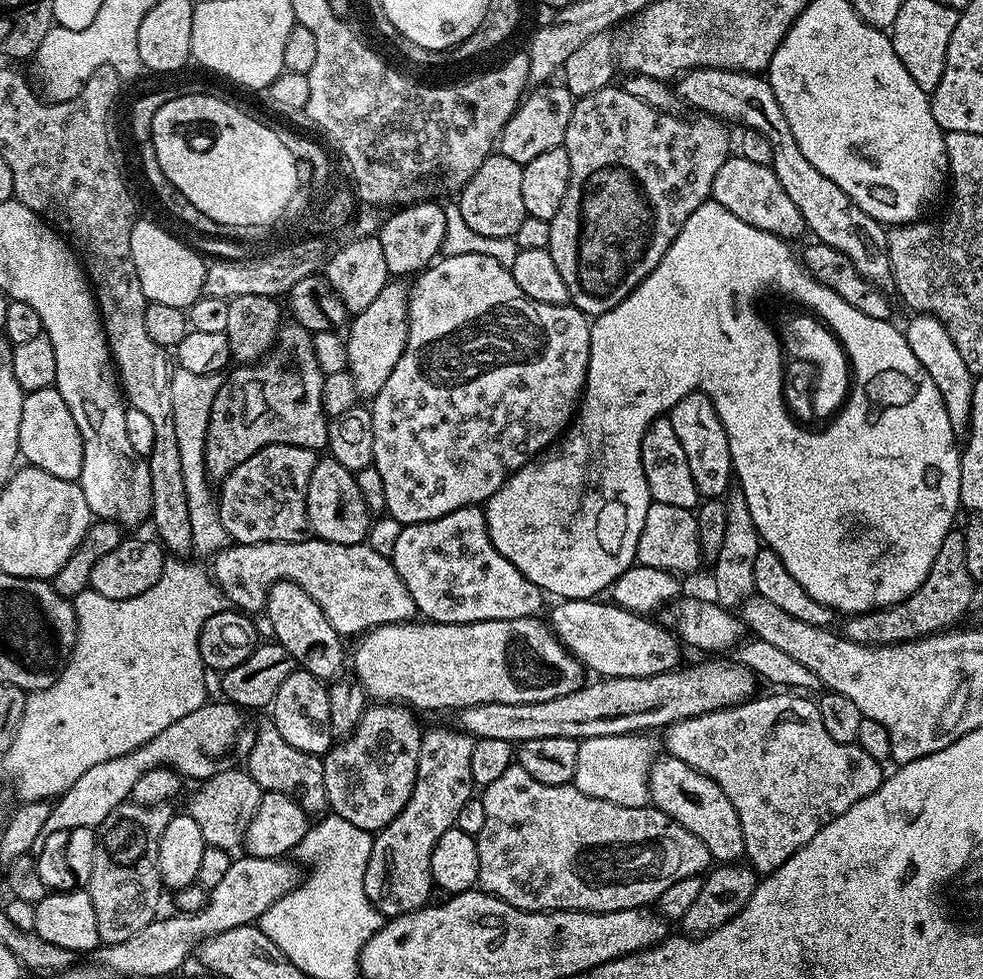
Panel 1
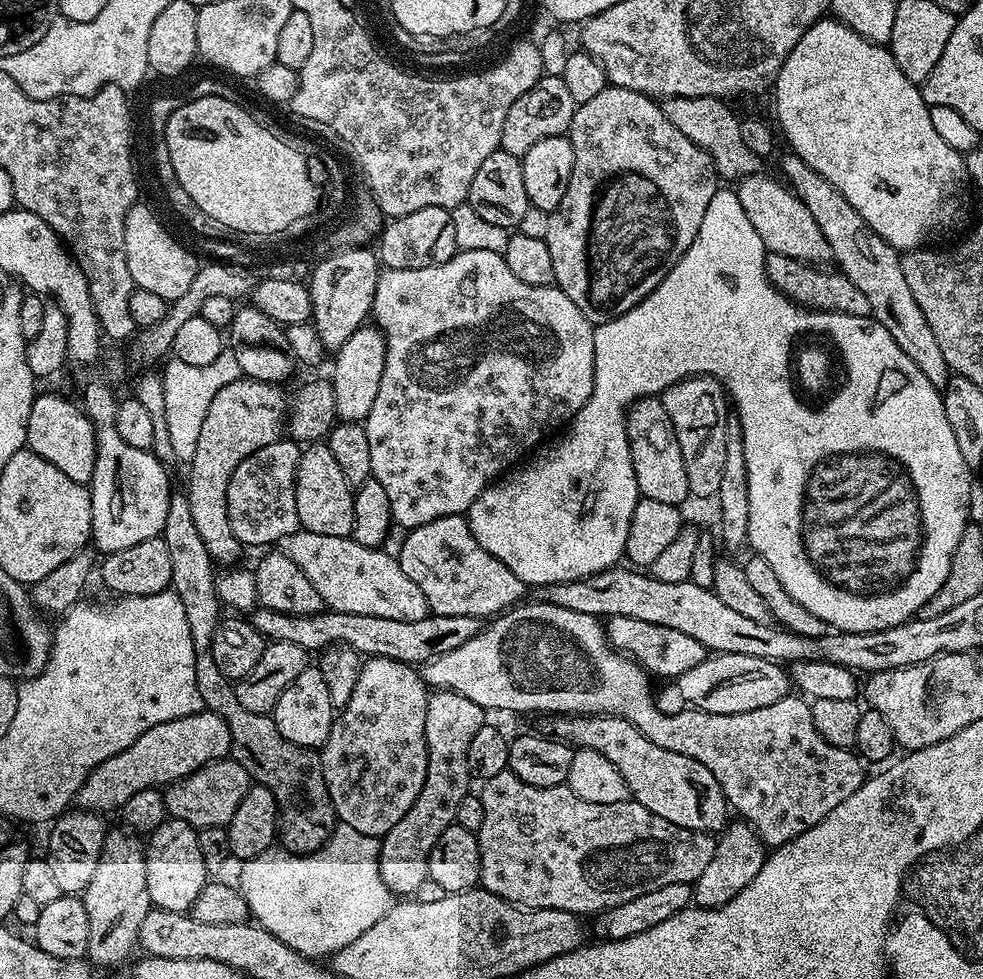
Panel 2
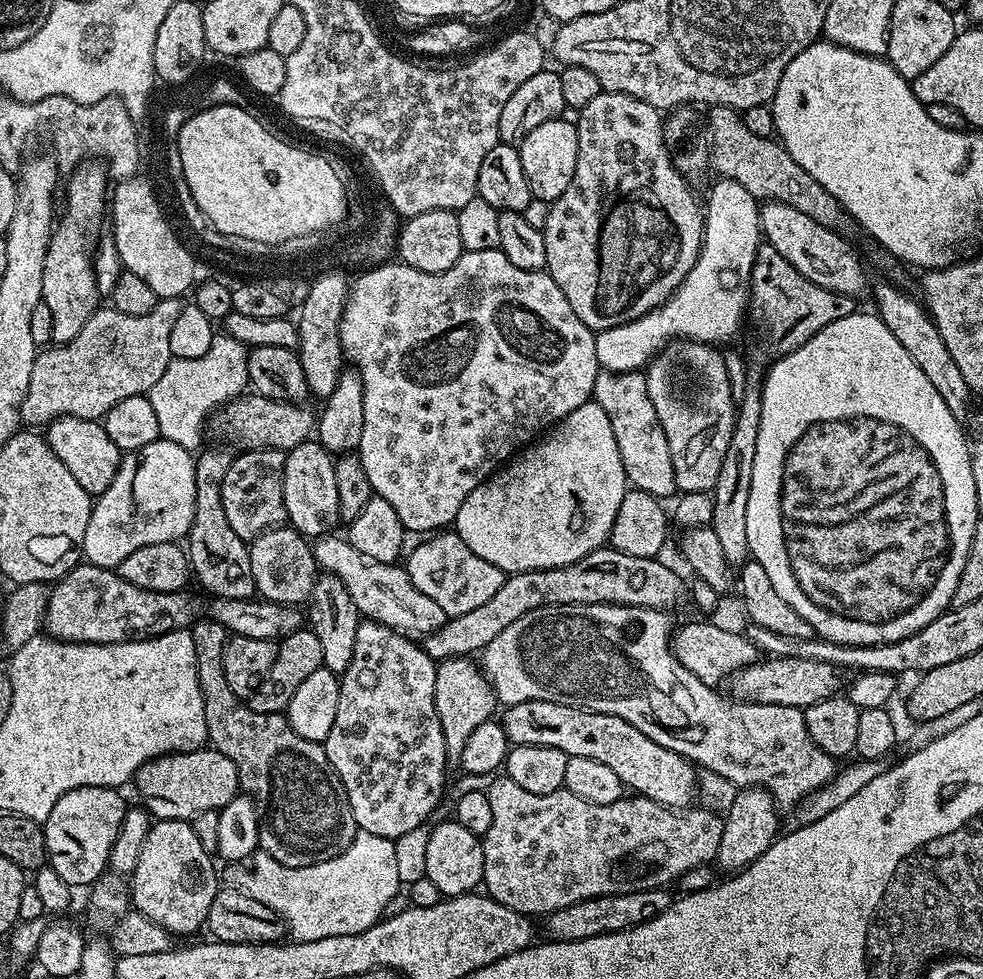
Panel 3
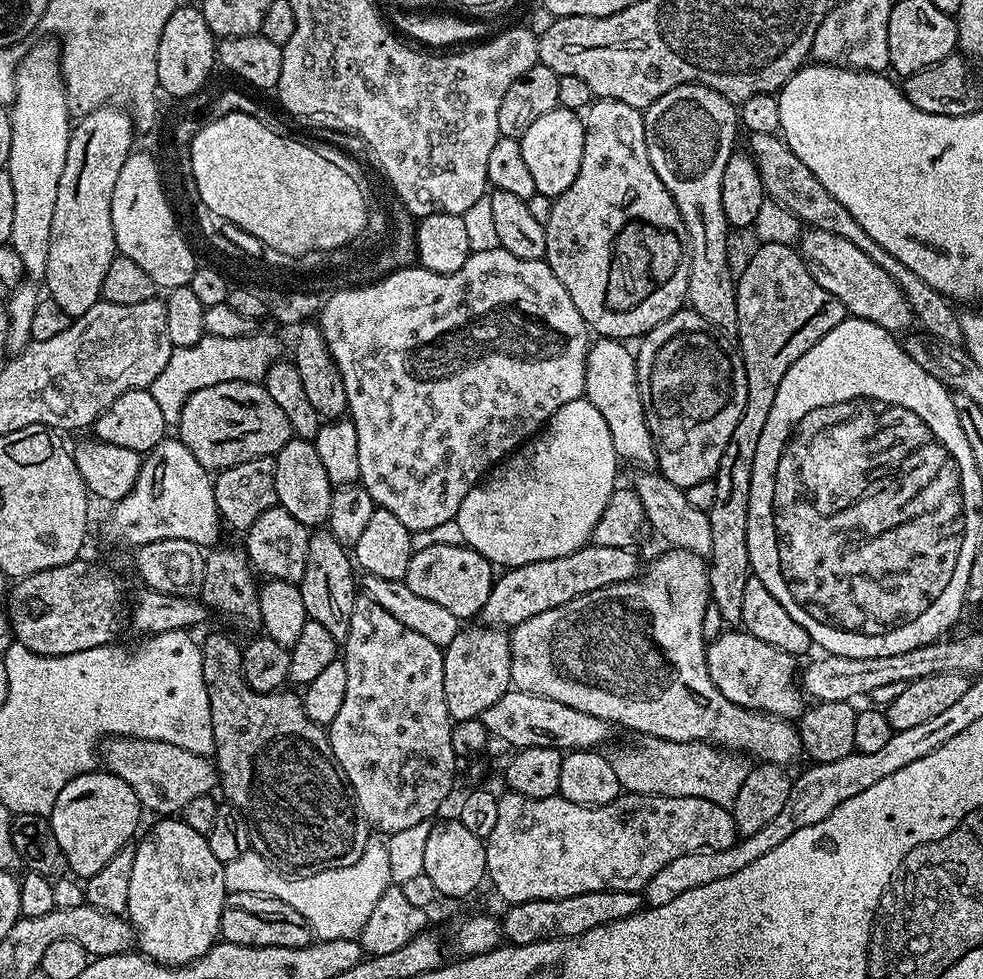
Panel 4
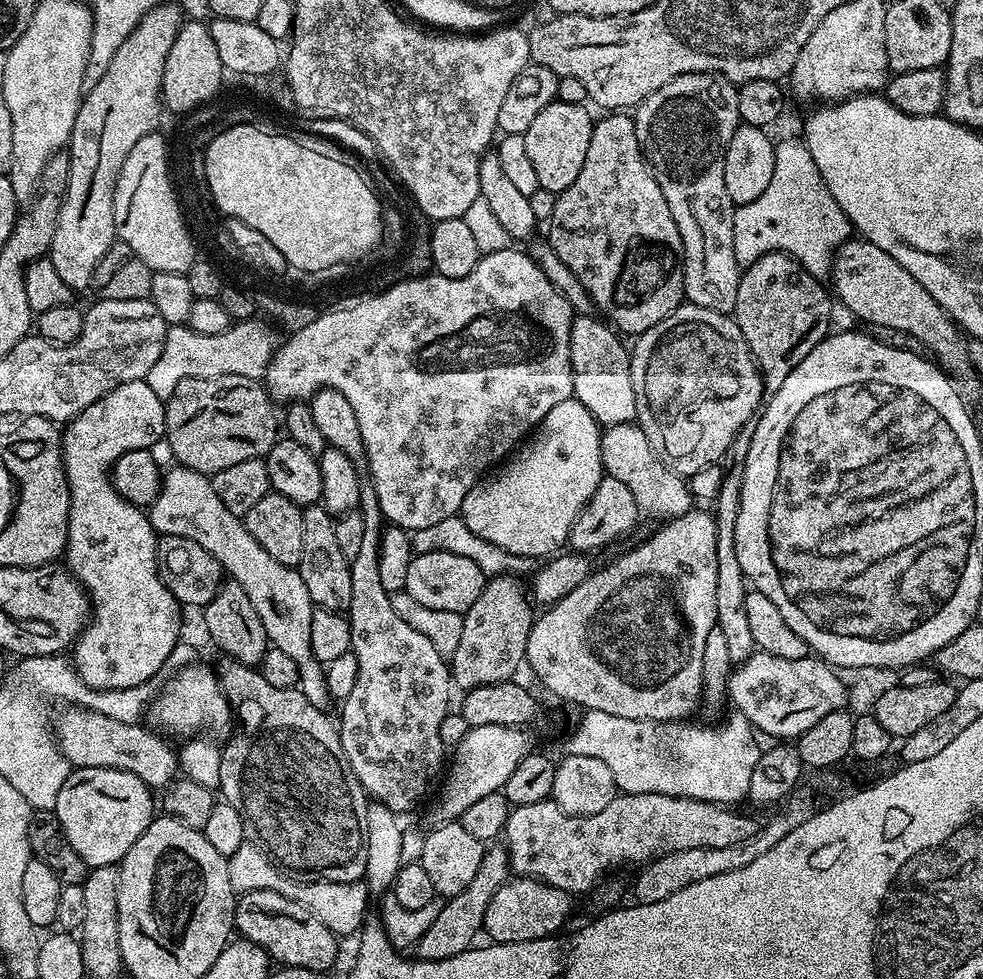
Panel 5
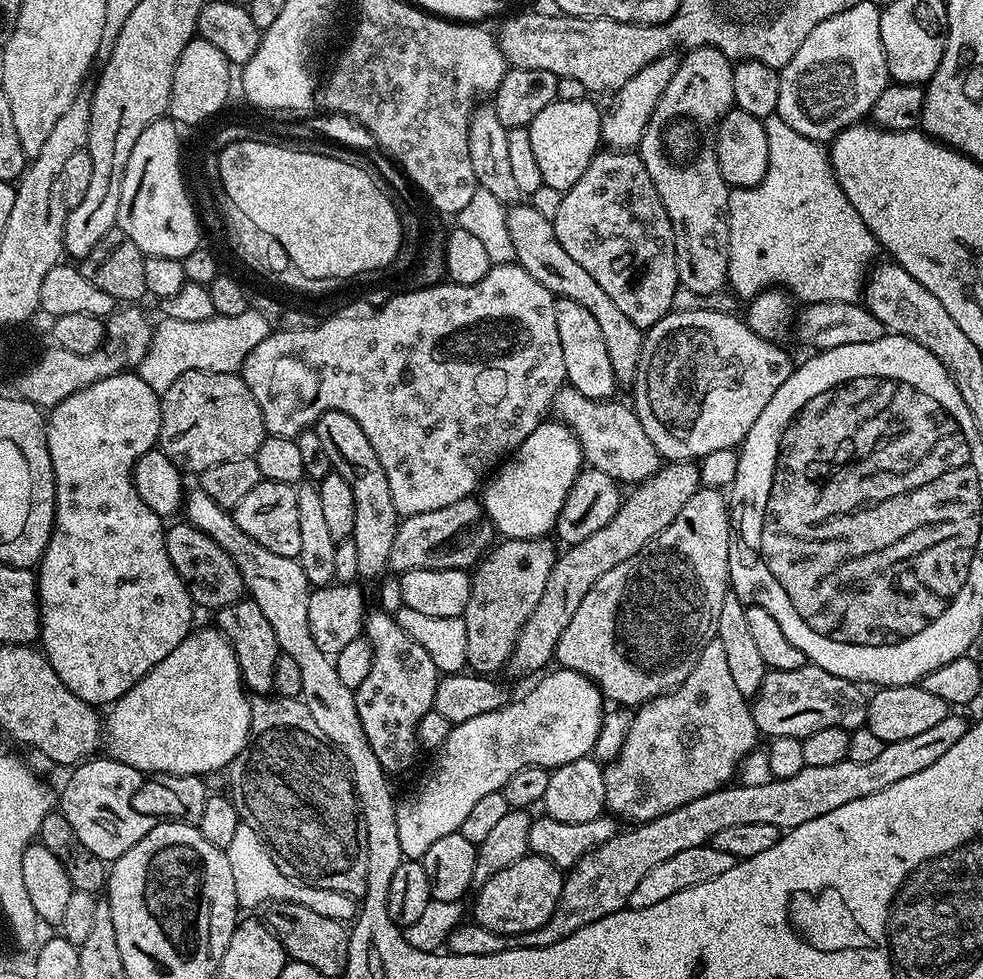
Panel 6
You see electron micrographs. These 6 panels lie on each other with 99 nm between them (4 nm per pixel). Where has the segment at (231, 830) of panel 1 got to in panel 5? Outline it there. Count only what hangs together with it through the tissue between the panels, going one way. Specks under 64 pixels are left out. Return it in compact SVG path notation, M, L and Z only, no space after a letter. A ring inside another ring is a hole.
M68 706L63 709L60 721L55 721L54 735L56 743L73 769L113 768L126 770L153 790L167 789L178 776L178 752L170 748L155 731L143 728L143 723L127 724L118 722L106 714L92 712L88 708ZM160 788L160 789L159 789Z

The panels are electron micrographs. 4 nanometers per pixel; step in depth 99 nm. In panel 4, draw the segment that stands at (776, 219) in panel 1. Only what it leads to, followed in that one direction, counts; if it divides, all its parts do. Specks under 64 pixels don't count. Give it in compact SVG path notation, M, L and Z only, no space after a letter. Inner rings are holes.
M812 228L799 237L798 251L814 282L818 282L822 290L830 290L830 294L842 302L849 317L874 322L874 326L882 326L893 334L913 323L910 302L906 302L898 282L894 282L894 278L890 278L874 258L868 258L858 250L854 242L846 242L846 238L838 238L838 234L826 234L826 230Z

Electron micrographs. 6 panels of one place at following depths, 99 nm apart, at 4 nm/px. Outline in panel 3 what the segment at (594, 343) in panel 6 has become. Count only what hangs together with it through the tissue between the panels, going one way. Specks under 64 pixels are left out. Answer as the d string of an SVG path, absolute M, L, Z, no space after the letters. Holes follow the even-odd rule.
M601 370L596 375L592 400L602 410L606 410L606 418L610 418L610 430L614 430L614 442L618 442L618 454L622 458L629 485L657 498L675 497L678 489L674 478L674 462L670 462L666 430L662 430L654 402L650 402L650 390L646 390L645 373Z

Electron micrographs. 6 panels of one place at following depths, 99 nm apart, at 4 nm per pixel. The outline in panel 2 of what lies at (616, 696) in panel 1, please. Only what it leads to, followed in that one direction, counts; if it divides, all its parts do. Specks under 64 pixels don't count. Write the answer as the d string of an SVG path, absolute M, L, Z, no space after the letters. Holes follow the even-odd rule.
M717 652L705 655L694 670L675 677L664 689L659 689L656 706L667 716L678 712L695 710L722 714L723 716L746 716L750 710L762 710L774 706L783 696L789 695L790 679L785 665L766 658L754 658L750 654Z

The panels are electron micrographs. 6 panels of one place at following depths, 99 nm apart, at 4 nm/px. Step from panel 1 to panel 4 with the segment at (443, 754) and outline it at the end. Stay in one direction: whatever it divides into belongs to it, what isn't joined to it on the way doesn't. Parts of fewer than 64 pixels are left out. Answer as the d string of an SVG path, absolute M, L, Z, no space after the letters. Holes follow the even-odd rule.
M487 626L461 627L460 633L450 642L450 646L443 649L444 654L444 701L446 710L453 721L475 720L480 718L484 711L493 706L498 698L512 688L512 675L510 674L510 646L512 641L509 633L502 628L489 628Z

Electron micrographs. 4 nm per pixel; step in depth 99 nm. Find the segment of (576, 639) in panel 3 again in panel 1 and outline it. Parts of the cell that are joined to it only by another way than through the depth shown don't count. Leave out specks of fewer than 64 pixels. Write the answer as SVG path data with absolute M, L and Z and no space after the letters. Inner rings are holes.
M536 616L473 624L416 623L387 624L363 633L355 641L354 675L373 701L399 702L413 710L425 708L428 712L435 708L459 710L486 702L550 702L550 698L574 694L586 683L584 665L561 644L551 627ZM780 690L776 694L777 696L763 696L763 694L760 694L749 700L746 705L748 716L709 714L703 718L679 720L678 723L671 725L666 732L666 735L668 735L667 755L674 759L681 759L682 762L688 763L694 770L708 775L722 788L722 794L726 794L726 798L730 798L734 810L738 810L738 822L742 822L744 855L747 863L760 874L778 870L778 866L782 866L782 862L786 862L786 858L793 856L799 848L806 846L806 842L810 842L810 838L814 838L814 834L818 834L818 830L822 830L822 826L826 826L834 818L838 818L838 814L846 814L846 810L850 810L850 806L854 806L854 802L866 798L866 794L878 790L878 786L884 781L886 775L885 769L880 769L883 768L881 761L870 758L870 754L866 754L866 750L862 750L859 744L843 744L842 742L834 742L834 738L830 738L830 733L826 731L826 725L822 722L820 705L815 699L807 700L807 695L793 694L788 690Z

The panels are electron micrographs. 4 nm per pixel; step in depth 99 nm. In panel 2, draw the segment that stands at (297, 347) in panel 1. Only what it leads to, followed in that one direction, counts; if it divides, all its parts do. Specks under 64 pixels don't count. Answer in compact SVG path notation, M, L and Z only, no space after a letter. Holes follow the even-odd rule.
M241 378L218 390L214 402L210 402L210 410L206 410L194 458L187 465L186 495L194 526L198 526L202 543L217 565L234 563L242 551L240 540L234 538L234 530L230 530L226 510L226 490L230 486L230 478L240 463L254 454L254 450L262 450L262 446L270 446L270 442L281 439L290 407L289 397L284 397L284 390L279 384Z

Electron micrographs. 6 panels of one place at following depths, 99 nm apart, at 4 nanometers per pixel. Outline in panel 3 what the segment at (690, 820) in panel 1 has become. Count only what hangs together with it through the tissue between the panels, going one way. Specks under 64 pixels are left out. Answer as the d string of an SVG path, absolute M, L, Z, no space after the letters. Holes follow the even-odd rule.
M541 699L511 704L503 712L500 721L513 745L553 746L568 757L594 758L614 770L627 789L667 808L686 808L697 799L695 765L684 756L651 741L624 718L556 702L542 702Z

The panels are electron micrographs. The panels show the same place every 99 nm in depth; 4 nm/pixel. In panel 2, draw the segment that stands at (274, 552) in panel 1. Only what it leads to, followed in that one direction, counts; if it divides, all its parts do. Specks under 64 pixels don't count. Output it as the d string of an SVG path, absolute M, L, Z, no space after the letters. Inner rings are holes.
M303 530L296 531L286 541L288 556L298 564L302 574L314 582L314 590L331 611L346 614L370 614L374 618L394 618L394 622L418 622L418 618L430 615L426 594L406 578L399 559L386 554L380 548L367 548L346 536L331 536L330 534L314 534Z

